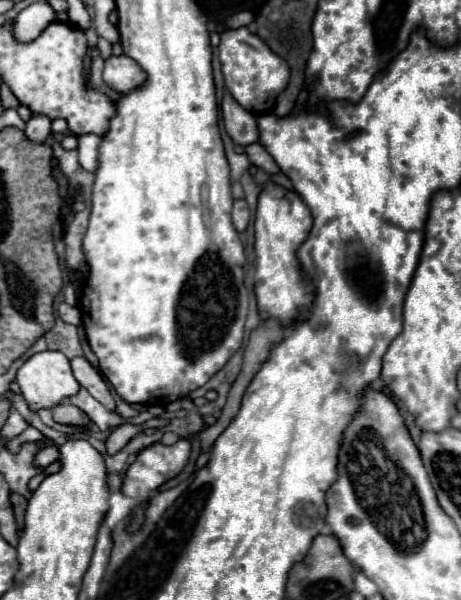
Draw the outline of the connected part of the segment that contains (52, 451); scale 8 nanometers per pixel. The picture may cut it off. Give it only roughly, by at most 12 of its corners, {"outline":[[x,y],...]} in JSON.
{"outline":[[57,447],[41,449],[33,465],[47,467],[57,459]]}

